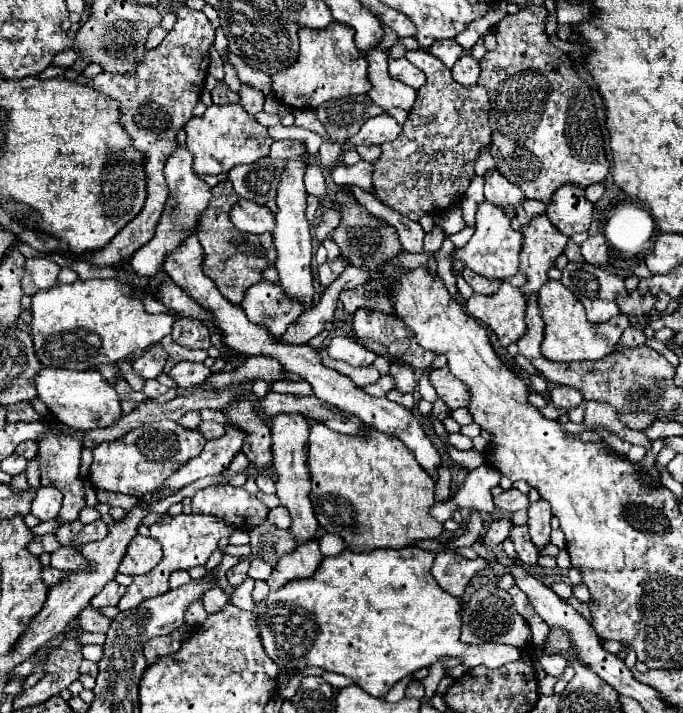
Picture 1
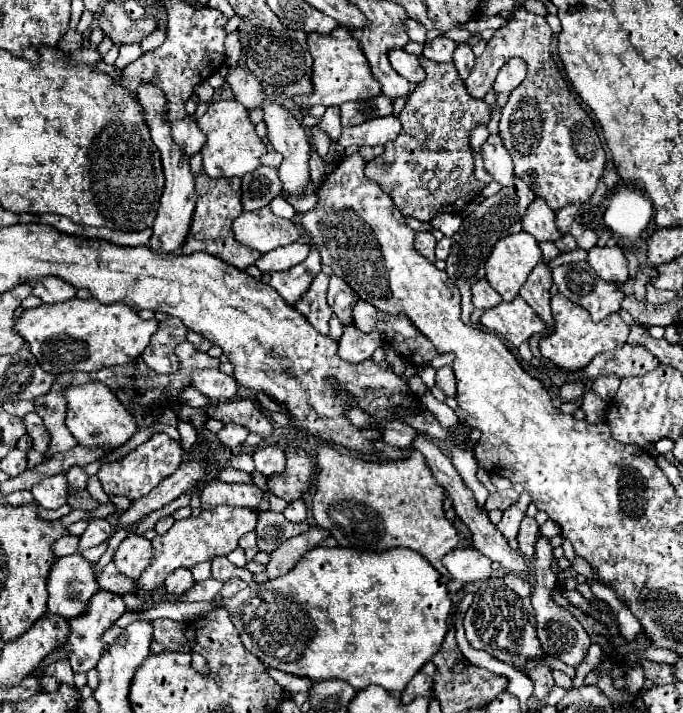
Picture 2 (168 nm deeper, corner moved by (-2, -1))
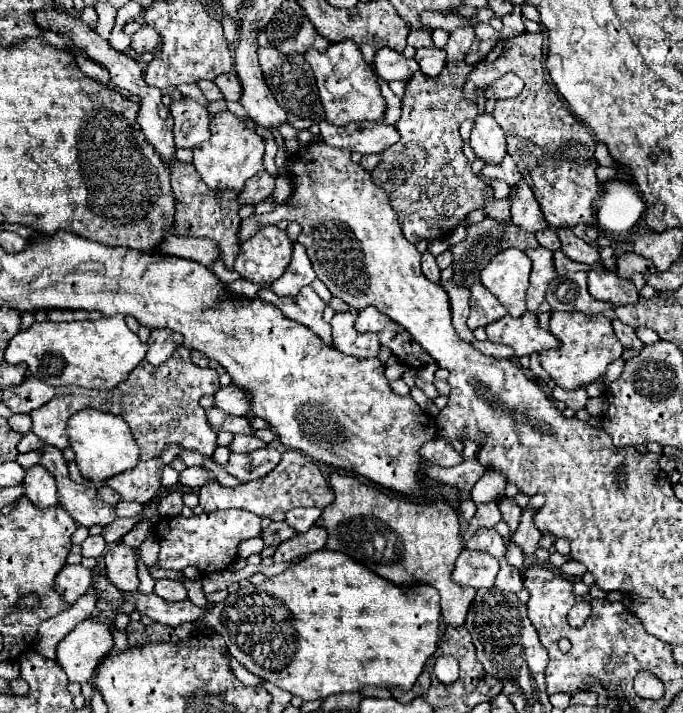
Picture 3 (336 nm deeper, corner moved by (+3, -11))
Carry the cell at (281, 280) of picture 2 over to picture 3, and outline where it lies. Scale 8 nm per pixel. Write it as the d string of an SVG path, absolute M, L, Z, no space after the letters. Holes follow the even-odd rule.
M294 243L294 255L292 255L292 261L290 261L286 273L276 283L272 283L270 289L280 297L284 297L284 295L294 297L294 295L298 295L298 291L302 287L310 285L314 279L316 279L316 273L306 255L306 249L300 243Z

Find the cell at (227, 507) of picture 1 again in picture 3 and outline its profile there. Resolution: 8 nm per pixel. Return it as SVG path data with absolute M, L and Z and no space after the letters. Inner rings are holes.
M286 451L282 453L282 461L266 479L258 479L254 483L242 483L238 487L224 487L218 481L206 483L200 487L200 507L204 511L216 511L216 509L228 509L238 507L252 511L260 517L270 517L276 512L287 513L290 509L298 507L320 507L324 509L334 501L334 491L324 479L320 467L300 451Z

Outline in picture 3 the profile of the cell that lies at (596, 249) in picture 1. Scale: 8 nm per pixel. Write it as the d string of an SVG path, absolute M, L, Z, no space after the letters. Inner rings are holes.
M588 271L588 289L594 299L610 301L614 307L634 305L640 299L640 295L630 279L622 279L610 271L604 271L604 273Z

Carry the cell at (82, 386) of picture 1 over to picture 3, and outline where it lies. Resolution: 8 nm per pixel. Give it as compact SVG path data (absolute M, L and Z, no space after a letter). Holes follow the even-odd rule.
M96 409L80 411L70 419L68 437L70 437L70 447L76 453L76 465L80 467L82 477L92 481L96 489L106 487L106 479L132 469L140 459L140 449L128 423L112 413L102 413Z

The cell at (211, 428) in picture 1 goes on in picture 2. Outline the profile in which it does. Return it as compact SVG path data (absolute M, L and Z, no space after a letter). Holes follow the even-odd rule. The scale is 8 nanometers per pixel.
M227 423L227 425L223 425L223 429L221 429L215 437L221 441L221 445L223 445L223 447L235 449L235 447L239 447L239 445L245 441L245 437L247 437L247 435L249 435L249 431L247 431L247 429L243 429L241 425Z

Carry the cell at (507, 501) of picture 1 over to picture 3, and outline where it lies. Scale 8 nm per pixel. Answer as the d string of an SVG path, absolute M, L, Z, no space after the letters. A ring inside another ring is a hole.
M480 503L476 515L468 523L468 529L464 533L464 539L470 539L474 535L474 531L478 531L482 527L492 529L500 519L502 519L502 515L500 515L500 509L498 509L496 503Z

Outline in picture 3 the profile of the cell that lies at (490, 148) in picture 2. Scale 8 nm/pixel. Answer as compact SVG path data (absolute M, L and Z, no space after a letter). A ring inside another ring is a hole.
M480 113L474 119L474 127L470 133L470 147L474 149L476 157L484 159L486 163L500 163L506 155L506 137L502 127L496 123L494 115Z

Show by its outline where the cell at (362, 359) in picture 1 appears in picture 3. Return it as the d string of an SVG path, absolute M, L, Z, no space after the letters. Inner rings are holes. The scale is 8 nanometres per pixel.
M338 311L334 313L330 325L332 325L332 337L334 347L346 355L354 357L378 357L380 343L374 333L358 333L354 329L354 319L358 317L358 311Z

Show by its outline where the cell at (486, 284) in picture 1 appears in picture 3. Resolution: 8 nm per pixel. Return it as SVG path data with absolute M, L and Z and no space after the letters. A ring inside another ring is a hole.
M476 283L472 289L470 297L470 317L468 317L468 327L474 331L478 327L486 327L492 321L502 319L508 311L500 305L500 301L482 285Z

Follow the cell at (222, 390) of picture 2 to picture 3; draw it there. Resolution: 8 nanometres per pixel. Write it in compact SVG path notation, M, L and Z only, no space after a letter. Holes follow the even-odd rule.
M236 385L222 387L214 395L214 399L216 399L216 407L220 407L222 411L226 411L230 415L244 417L250 413L250 395L242 387L236 387Z

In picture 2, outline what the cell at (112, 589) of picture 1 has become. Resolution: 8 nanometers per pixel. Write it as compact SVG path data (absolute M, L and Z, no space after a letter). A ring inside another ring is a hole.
M101 589L91 599L91 605L89 605L87 613L83 613L81 617L71 619L71 637L65 643L65 647L69 649L69 663L71 663L75 673L87 673L87 671L95 669L95 665L97 665L97 661L101 657L101 651L103 651L103 643L99 641L99 637L111 627L111 623L115 619L119 619L125 613L125 609L127 607L125 607L119 593L111 593L111 591Z

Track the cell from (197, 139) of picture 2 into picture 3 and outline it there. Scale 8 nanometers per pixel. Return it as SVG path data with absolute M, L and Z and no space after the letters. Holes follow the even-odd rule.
M190 97L174 99L170 105L170 115L174 119L174 143L176 147L192 149L198 143L210 139L210 117L204 105Z

